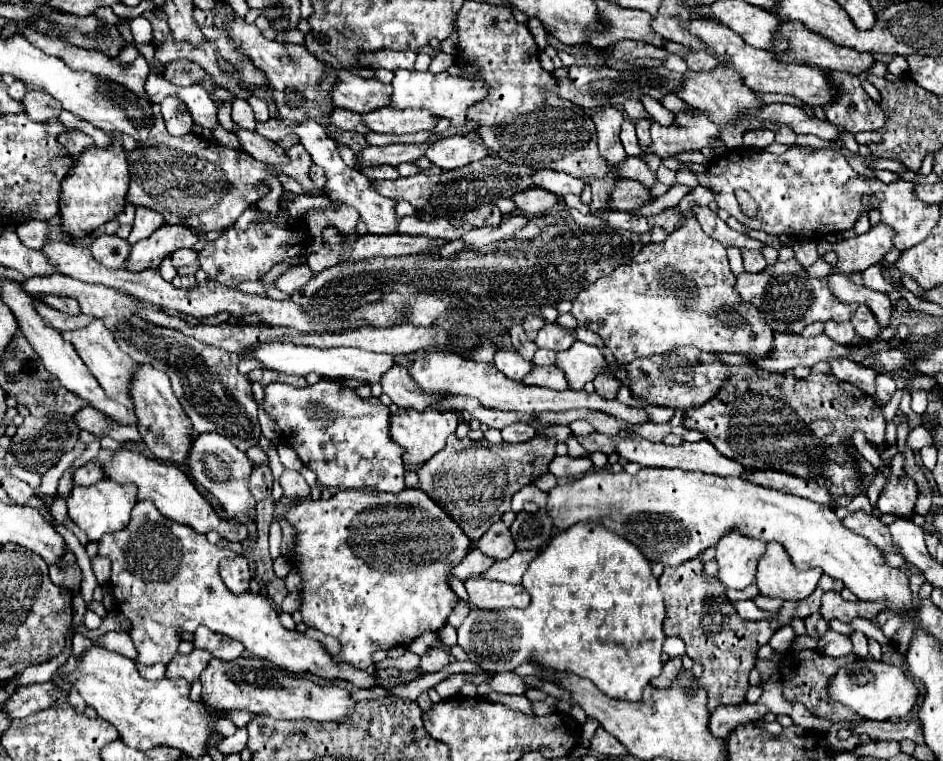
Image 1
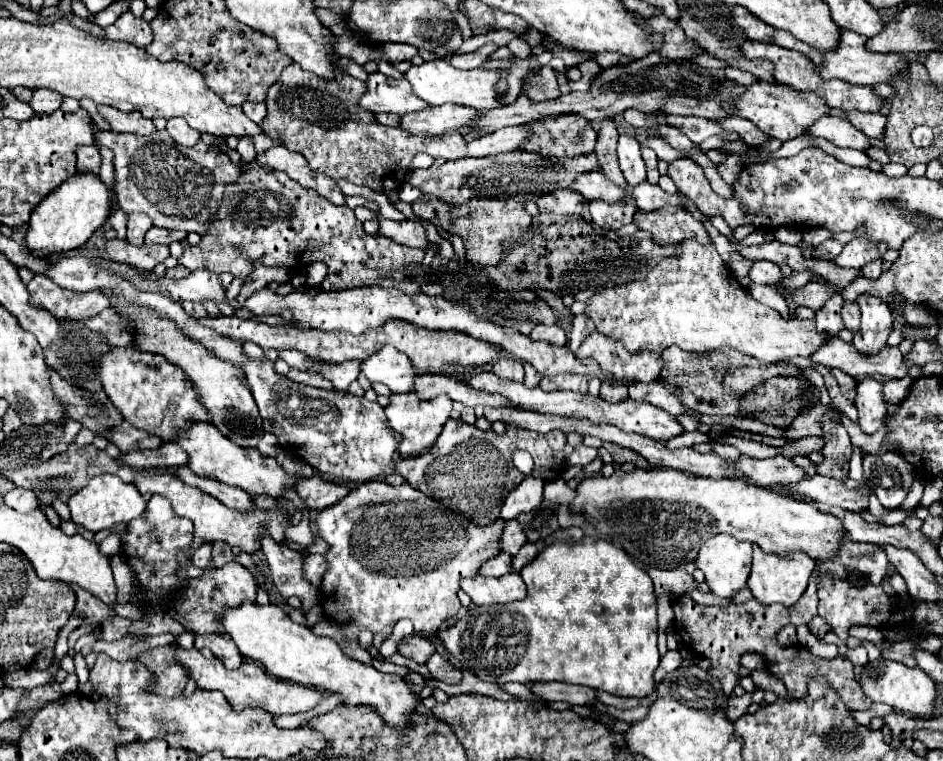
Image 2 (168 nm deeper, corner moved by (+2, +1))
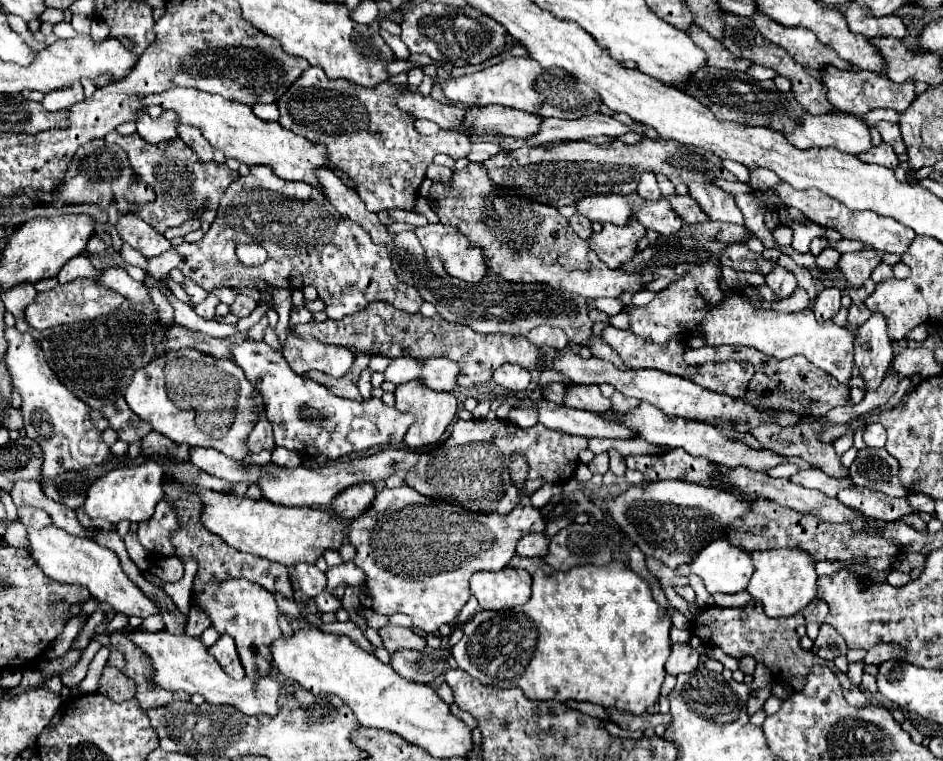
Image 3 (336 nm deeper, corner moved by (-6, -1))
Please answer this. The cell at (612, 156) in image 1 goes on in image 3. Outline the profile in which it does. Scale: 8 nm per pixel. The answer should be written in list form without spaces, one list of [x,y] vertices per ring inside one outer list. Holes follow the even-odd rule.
[[[637,219],[627,221],[627,225],[603,223],[603,231],[591,235],[589,247],[607,267],[617,269],[621,261],[629,261],[637,251],[637,241],[641,237],[645,237],[645,227]]]

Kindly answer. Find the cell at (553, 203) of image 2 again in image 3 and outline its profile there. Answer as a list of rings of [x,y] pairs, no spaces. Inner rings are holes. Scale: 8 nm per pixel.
[[[595,195],[595,197],[585,197],[581,201],[575,203],[577,213],[587,217],[589,221],[611,221],[615,225],[625,225],[625,221],[629,221],[633,217],[629,203],[625,201],[625,197],[617,197],[617,195]]]

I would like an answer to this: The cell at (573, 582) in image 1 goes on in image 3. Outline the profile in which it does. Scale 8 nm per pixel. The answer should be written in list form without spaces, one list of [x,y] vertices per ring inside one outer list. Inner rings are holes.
[[[613,559],[601,567],[579,565],[565,573],[543,573],[539,569],[533,573],[533,595],[525,605],[501,611],[477,611],[463,625],[465,635],[453,645],[451,653],[459,669],[483,685],[519,687],[529,699],[591,701],[639,715],[659,699],[665,661],[671,655],[669,629],[671,619],[653,599],[645,579],[623,559]]]

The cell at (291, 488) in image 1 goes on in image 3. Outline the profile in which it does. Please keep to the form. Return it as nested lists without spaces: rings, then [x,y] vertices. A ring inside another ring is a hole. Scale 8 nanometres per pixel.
[[[359,483],[343,489],[329,505],[333,515],[341,517],[343,521],[349,521],[357,515],[361,515],[375,497],[375,485],[373,483]]]

